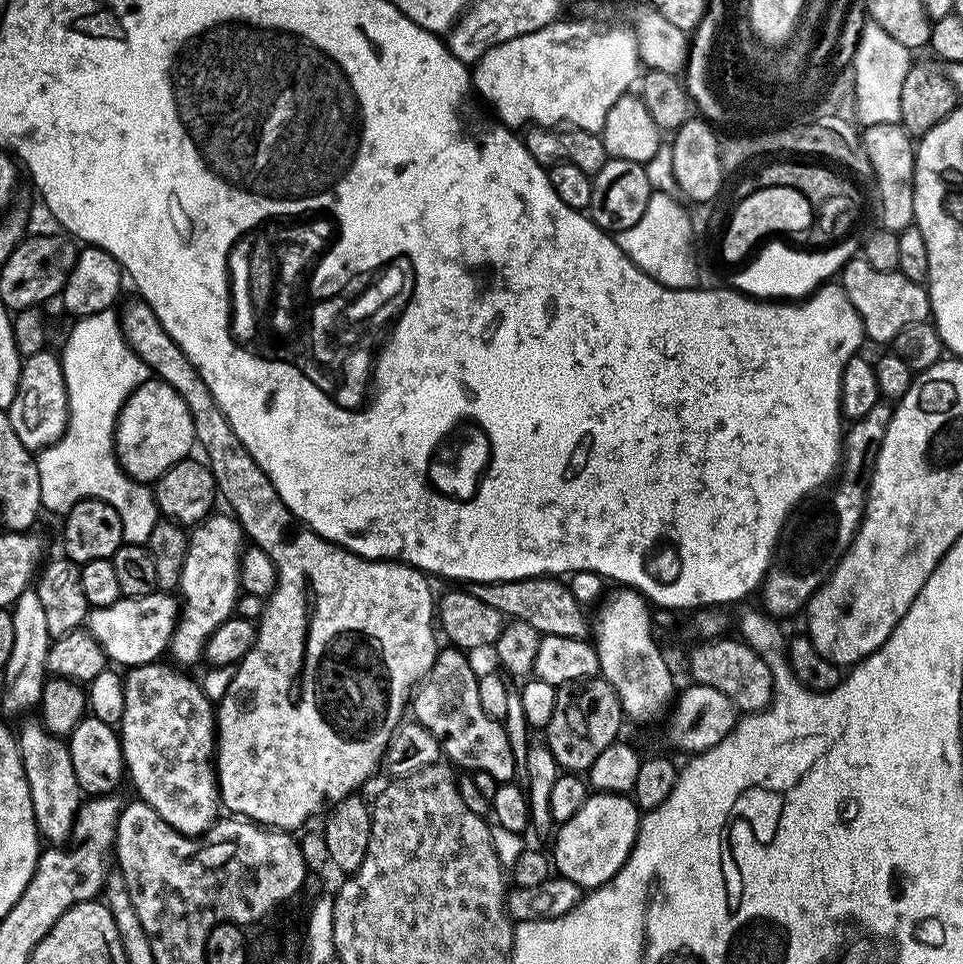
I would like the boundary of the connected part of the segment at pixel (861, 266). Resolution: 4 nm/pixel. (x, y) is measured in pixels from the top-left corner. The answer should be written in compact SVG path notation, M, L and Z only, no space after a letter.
M863 258L849 260L838 276L845 294L850 298L854 310L858 310L858 318L862 318L865 337L869 341L877 340L884 344L895 341L895 338L910 322L922 322L929 319L932 307L928 301L927 287L918 282L910 282L898 270L874 270L870 262Z

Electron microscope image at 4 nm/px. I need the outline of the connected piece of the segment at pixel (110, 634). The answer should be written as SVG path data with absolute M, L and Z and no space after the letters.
M157 590L149 596L121 597L114 606L94 608L89 611L86 621L87 630L99 642L111 663L122 664L124 668L136 668L140 664L150 664L161 659L168 652L168 643L176 629L178 619L178 600L175 595Z

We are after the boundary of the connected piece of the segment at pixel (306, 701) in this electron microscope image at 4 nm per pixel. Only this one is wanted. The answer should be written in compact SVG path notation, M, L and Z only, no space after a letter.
M133 298L124 309L119 309L118 315L120 328L124 331L126 342L136 351L138 358L142 358L142 362L146 362L149 370L164 383L169 384L182 398L182 402L186 402L186 406L190 410L196 440L199 447L200 444L204 447L203 459L208 467L215 471L219 483L223 485L223 495L225 492L229 496L228 504L233 508L231 511L234 513L235 519L239 520L241 528L244 529L245 537L251 543L257 544L262 550L266 550L266 554L270 554L276 567L276 588L271 596L267 597L266 603L263 605L263 612L258 617L256 640L245 656L235 665L234 678L216 708L216 783L220 786L220 803L227 811L228 808L232 811L229 813L251 820L261 826L267 826L272 830L296 830L292 828L302 827L311 816L318 815L320 811L323 813L325 810L340 804L347 796L359 793L361 791L359 788L385 763L388 745L405 719L403 716L404 712L406 716L410 697L416 685L428 675L436 660L438 628L434 623L434 596L432 600L432 588L428 585L429 577L420 569L411 568L409 564L402 564L398 560L371 560L365 556L354 554L350 549L330 543L326 538L322 538L317 532L312 531L311 528L301 524L300 519L282 502L278 490L274 490L270 478L266 478L266 474L258 466L258 462L254 462L254 458L250 458L250 454L246 450L246 446L242 446L238 434L234 434L226 414L222 414L218 402L214 402L206 382L202 382L202 378L194 366L194 362L190 362L190 358L186 358L186 354L182 354L182 350L176 345L174 338L170 338L170 334L166 334L162 322L158 322L154 310L150 310L147 302Z

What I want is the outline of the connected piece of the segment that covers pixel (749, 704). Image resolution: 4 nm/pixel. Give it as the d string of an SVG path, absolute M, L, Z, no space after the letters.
M719 638L693 647L696 649L688 660L692 680L720 690L741 713L761 712L771 704L774 695L774 677L770 674L770 666L766 666L759 652L744 643L743 639L730 639Z

